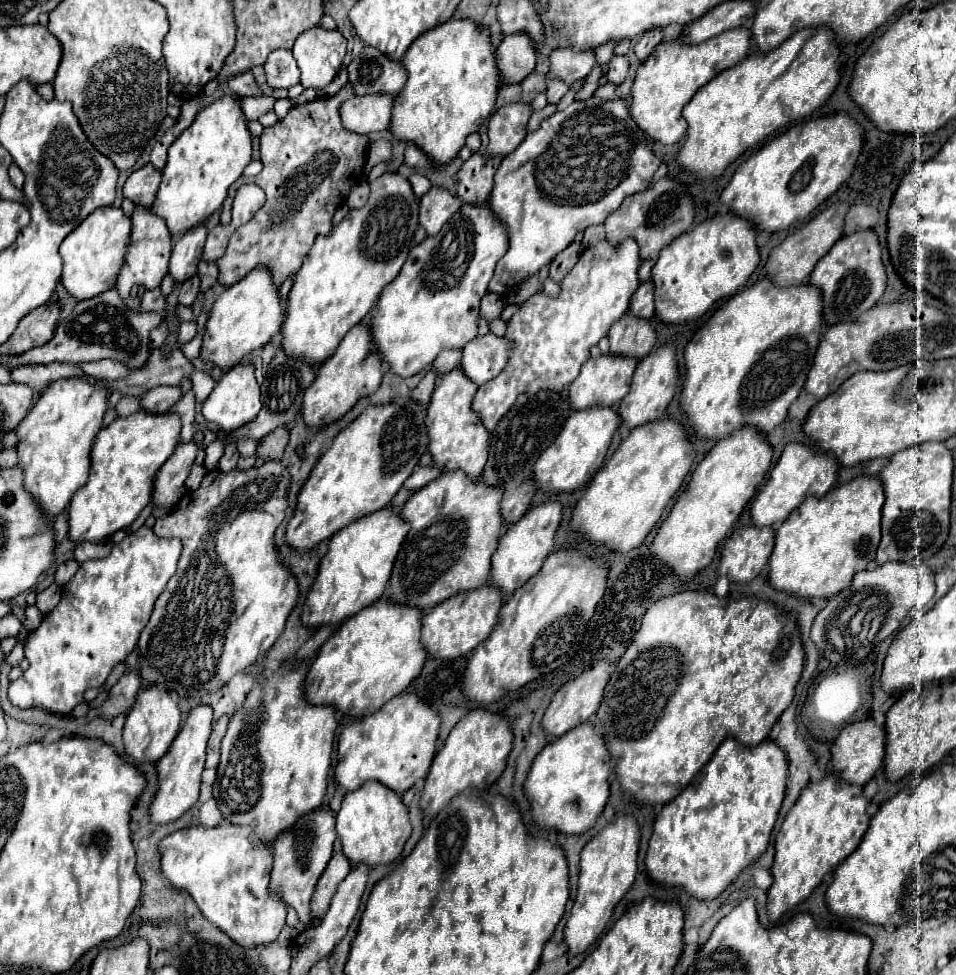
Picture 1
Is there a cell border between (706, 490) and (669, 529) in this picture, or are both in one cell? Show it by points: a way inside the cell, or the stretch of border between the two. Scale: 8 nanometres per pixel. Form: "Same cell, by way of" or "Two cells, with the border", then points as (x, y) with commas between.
Same cell, by way of (696, 517)

